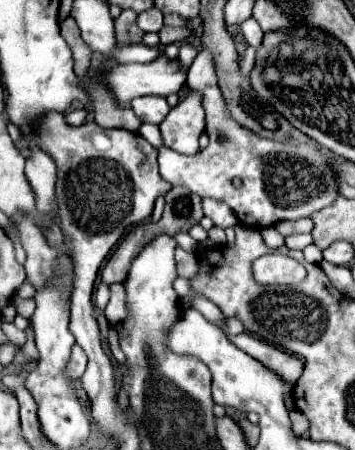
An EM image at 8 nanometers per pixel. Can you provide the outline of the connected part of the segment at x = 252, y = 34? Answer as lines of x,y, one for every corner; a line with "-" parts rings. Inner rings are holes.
255,19
243,21
243,23
241,23
241,33
243,33
245,41
247,41
251,47
255,47
255,49
261,47
261,43
263,43
263,31
261,31
259,23
255,23

